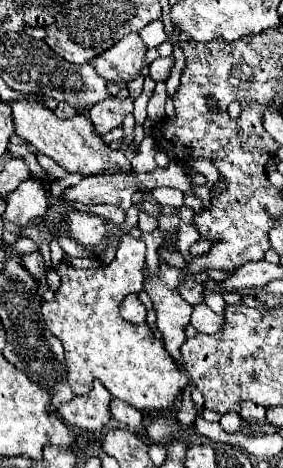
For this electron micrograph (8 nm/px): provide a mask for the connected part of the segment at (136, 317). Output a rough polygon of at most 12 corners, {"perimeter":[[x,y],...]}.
{"perimeter":[[135,294],[121,302],[121,318],[133,324],[145,322],[145,310]]}

